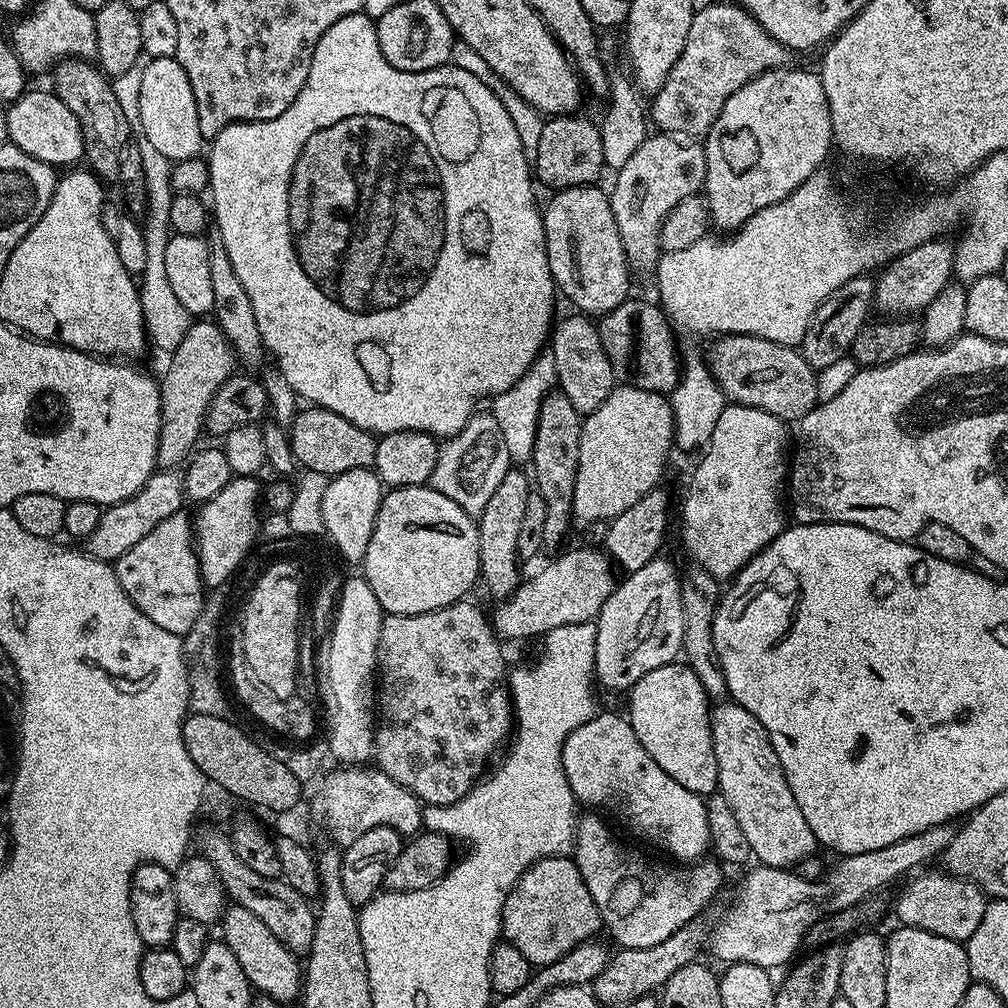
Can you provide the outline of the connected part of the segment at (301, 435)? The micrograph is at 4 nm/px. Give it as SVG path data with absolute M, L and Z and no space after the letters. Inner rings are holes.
M319 406L301 407L286 437L301 469L317 471L329 478L355 468L371 469L374 465L377 437L354 426L354 422L342 418L342 414L334 414Z

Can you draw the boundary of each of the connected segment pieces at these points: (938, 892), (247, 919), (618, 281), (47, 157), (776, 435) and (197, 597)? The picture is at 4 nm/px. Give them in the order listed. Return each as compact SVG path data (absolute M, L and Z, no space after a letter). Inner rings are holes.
M944 870L939 871L921 871L916 874L921 876L913 875L907 881L909 884L901 890L900 897L896 900L896 916L903 927L926 930L942 938L967 942L982 922L982 914L986 907L984 891L971 880L953 876Z
M239 909L240 916L225 915L219 921L219 939L223 940L230 950L234 950L234 958L246 970L246 978L252 983L257 993L269 996L281 1002L287 1002L301 995L302 992L302 964L298 961L297 953L288 949L277 936L270 934L270 926L262 922L262 918L250 914L250 910Z
M585 186L565 188L553 196L556 197L542 208L552 281L559 295L576 307L573 309L599 318L630 296L628 259L618 234L618 222L614 222L609 193L600 186Z
M21 91L19 93L21 96L12 105L7 105L8 140L41 166L79 165L76 163L84 160L84 135L78 118L74 118L74 110L70 110L70 106L66 106L66 102L59 100L55 91L26 91Z
M729 403L714 426L704 457L684 496L684 544L699 567L724 582L745 568L767 544L773 544L786 527L786 477L790 472L790 440L785 421L766 410Z
M176 512L154 526L140 542L123 549L120 561L114 564L116 581L140 607L142 614L146 614L148 624L162 626L162 630L181 638L191 633L206 603L200 562L194 547L194 524L186 512Z

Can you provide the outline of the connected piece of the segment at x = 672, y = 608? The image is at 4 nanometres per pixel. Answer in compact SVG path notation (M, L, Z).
M657 558L646 562L642 570L634 570L613 587L610 598L602 606L596 625L597 685L612 692L630 690L650 670L673 663L684 646L684 611L680 593L681 573L668 560Z

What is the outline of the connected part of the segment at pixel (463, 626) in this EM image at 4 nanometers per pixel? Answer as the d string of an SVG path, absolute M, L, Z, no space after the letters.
M465 598L456 601L455 604L448 604L445 608L439 608L433 612L423 612L422 614L410 614L409 616L389 616L385 615L381 622L381 634L380 641L377 644L377 658L376 662L378 665L378 723L375 725L375 755L374 760L380 764L378 765L379 771L385 772L387 776L391 778L394 782L398 782L407 792L412 792L416 797L418 797L425 805L431 806L433 804L453 804L458 802L465 796L470 789L478 783L478 781L485 775L486 769L489 767L488 759L491 758L492 752L496 752L500 748L500 743L507 741L509 739L510 733L514 728L514 709L512 706L512 697L510 695L510 684L506 679L506 668L504 672L504 652L500 647L502 647L502 641L499 636L497 636L496 631L492 629L489 617L484 616L484 612L476 604L471 604L471 599Z

